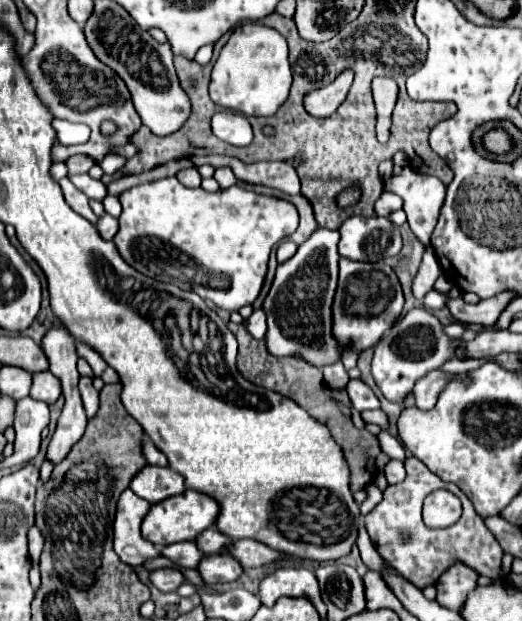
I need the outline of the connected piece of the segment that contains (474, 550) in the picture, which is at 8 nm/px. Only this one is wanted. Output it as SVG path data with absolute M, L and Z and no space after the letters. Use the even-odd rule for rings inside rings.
M408 456L404 464L406 464L406 472L408 472L406 480L396 486L388 486L384 492L384 500L370 514L366 514L366 520L364 520L366 532L368 532L370 540L374 542L374 546L378 548L380 556L418 588L436 584L438 578L454 562L462 562L462 564L470 566L472 570L476 570L478 574L496 580L502 572L504 552L502 552L498 540L494 538L494 534L490 534L490 530L486 530L484 520L476 514L476 510L474 510L472 502L466 498L466 494L462 494L462 490L458 486L440 480L426 466L422 466L422 462L414 456ZM440 488L456 494L462 502L464 512L462 512L462 518L454 526L444 528L444 530L428 530L422 522L422 502L430 492L440 490Z

